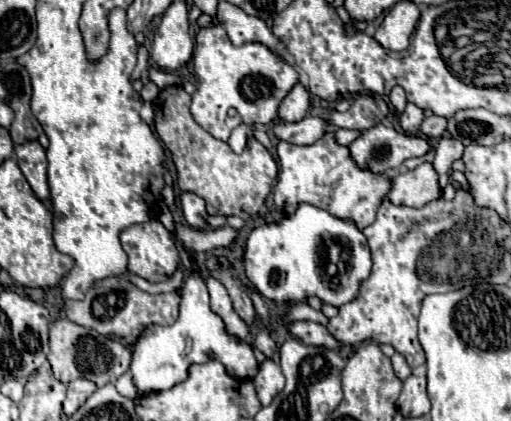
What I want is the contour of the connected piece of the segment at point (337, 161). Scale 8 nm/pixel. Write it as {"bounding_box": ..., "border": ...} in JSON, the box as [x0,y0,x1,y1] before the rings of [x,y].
{"bounding_box":[273,130,391,230],"border":[[[327,130],[327,134],[319,138],[319,142],[307,146],[279,142],[277,154],[281,162],[281,180],[277,180],[273,188],[273,200],[275,206],[285,214],[291,214],[299,202],[307,202],[331,212],[333,216],[351,218],[357,228],[363,230],[365,226],[373,224],[381,200],[391,190],[391,180],[387,176],[371,174],[371,170],[355,166],[355,160],[351,158],[347,146],[341,146],[335,140],[335,130]]]}

